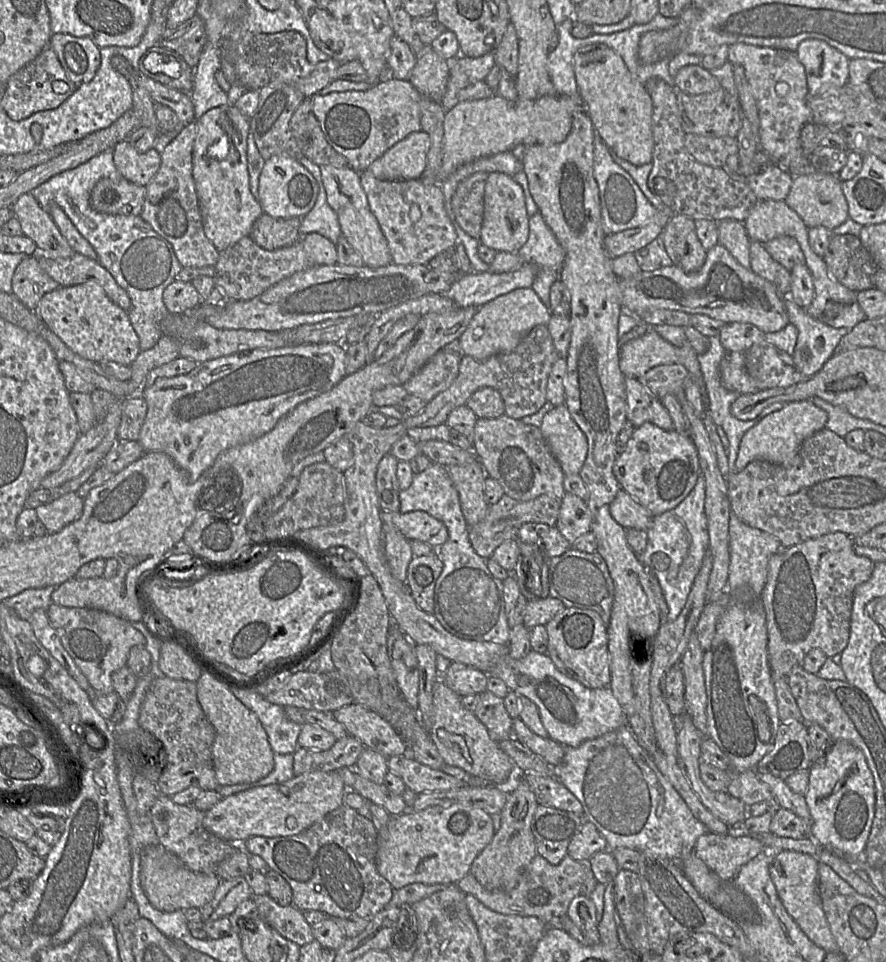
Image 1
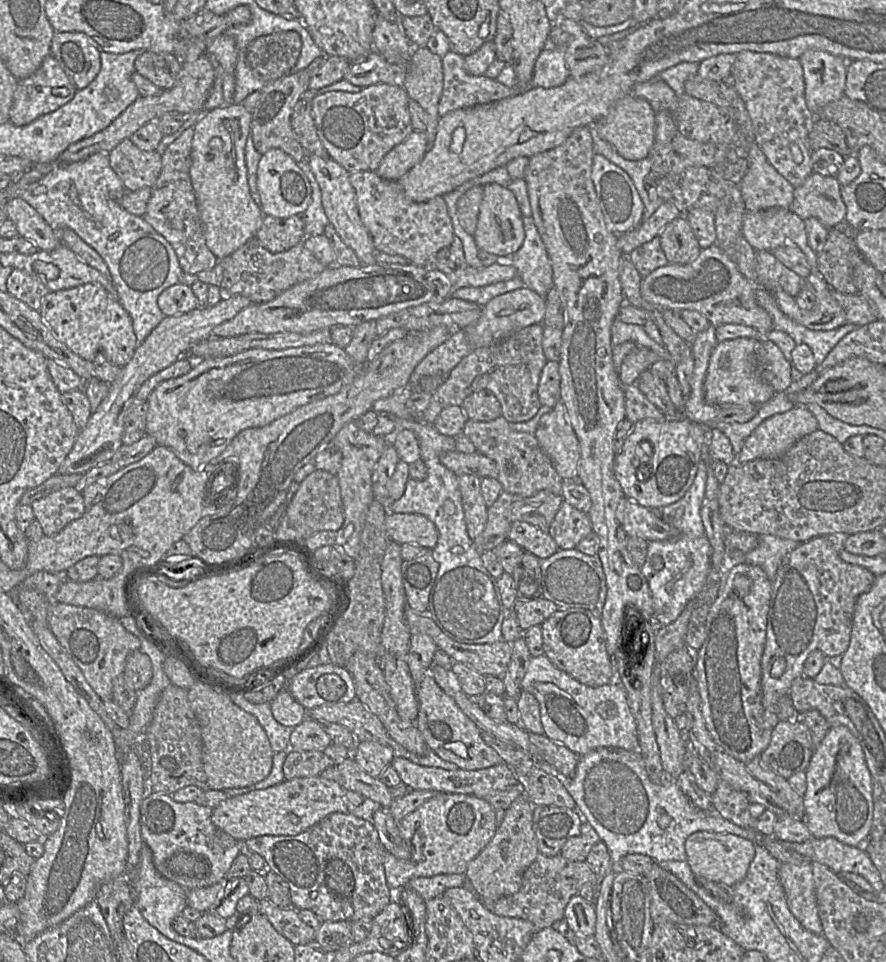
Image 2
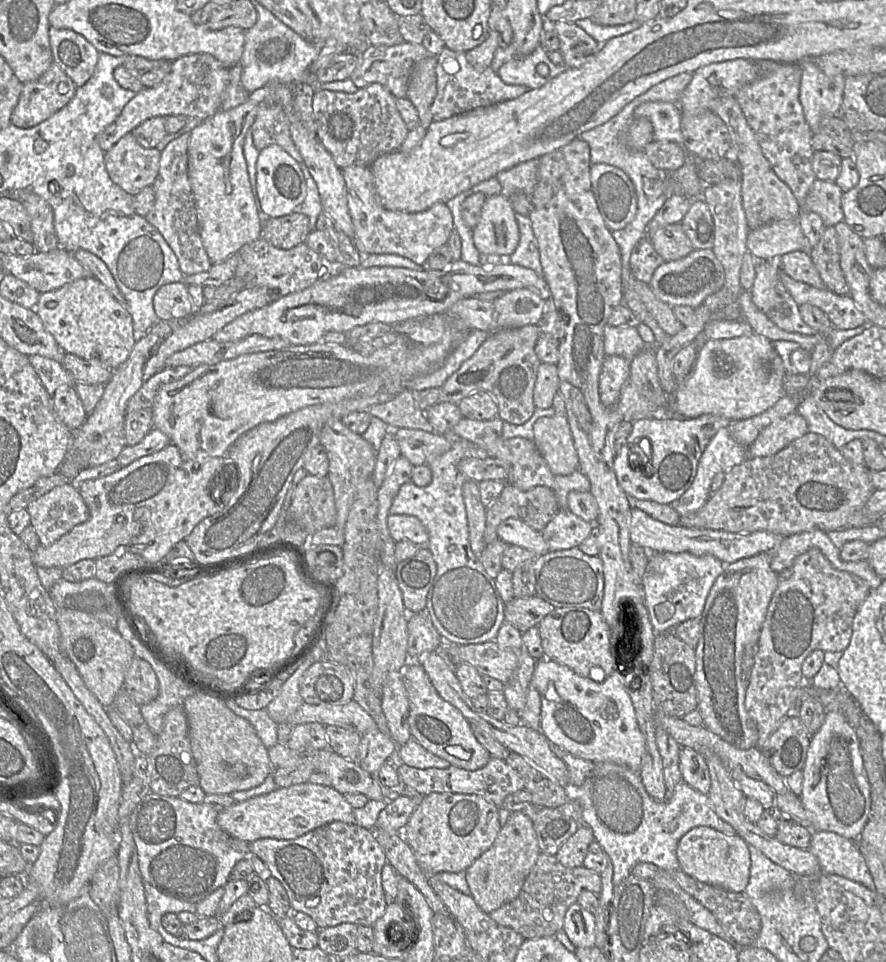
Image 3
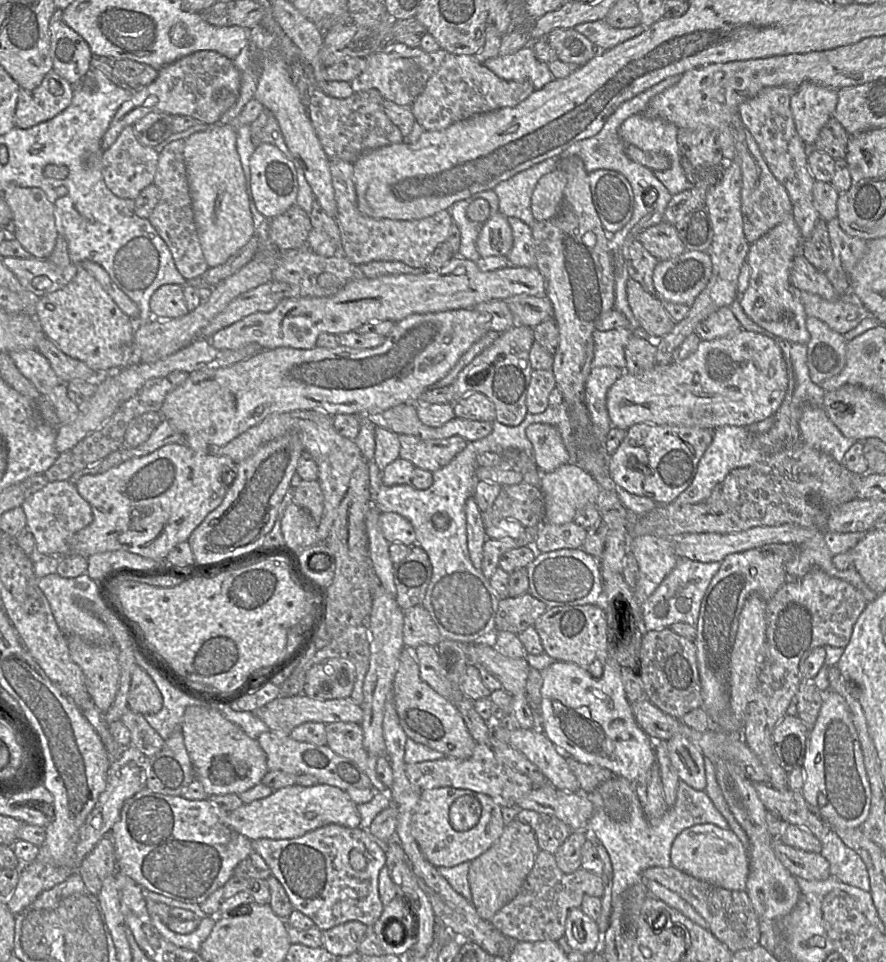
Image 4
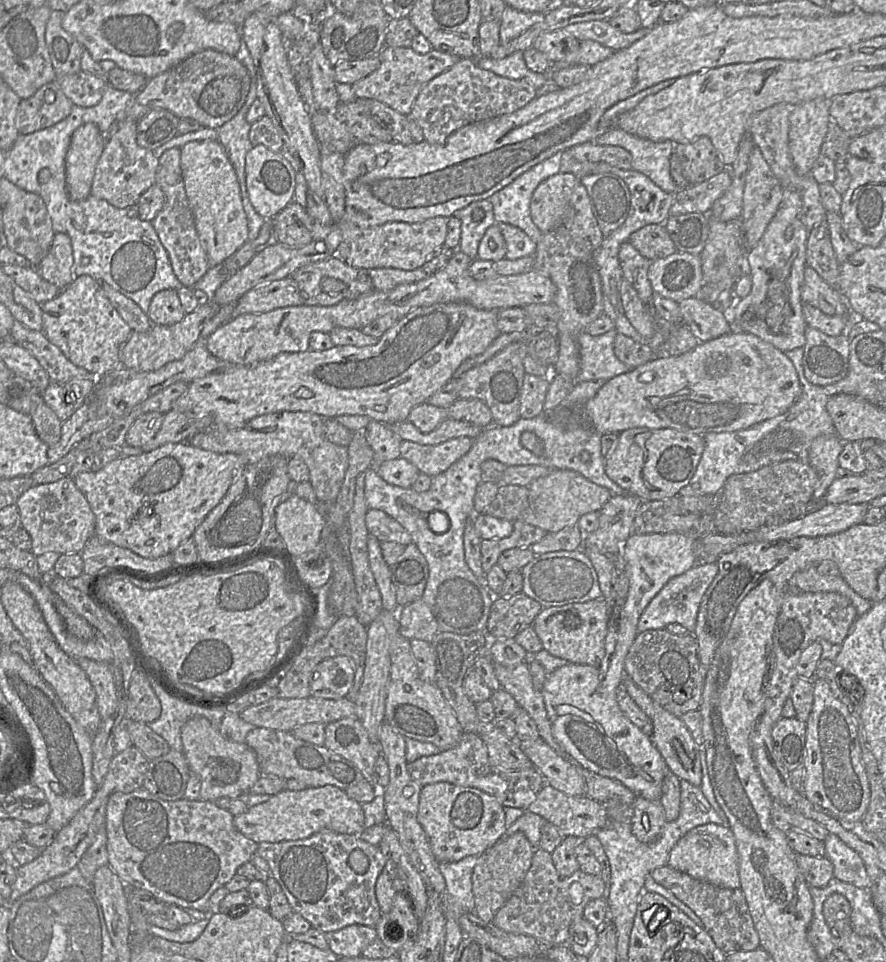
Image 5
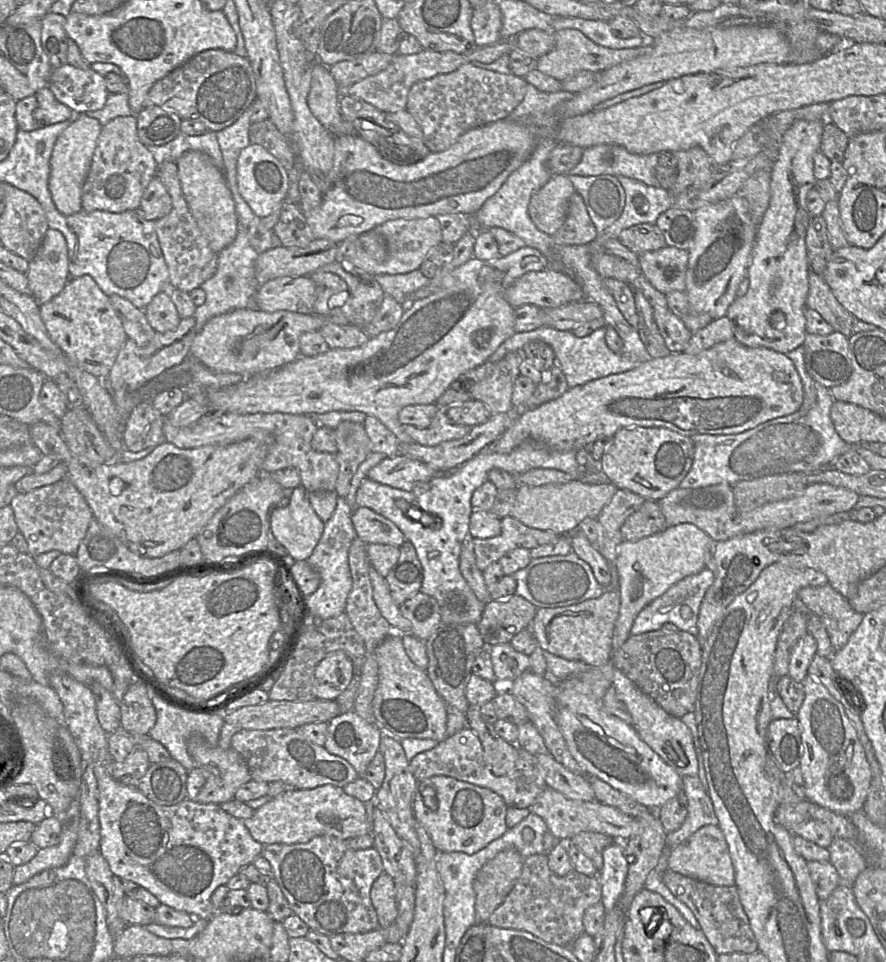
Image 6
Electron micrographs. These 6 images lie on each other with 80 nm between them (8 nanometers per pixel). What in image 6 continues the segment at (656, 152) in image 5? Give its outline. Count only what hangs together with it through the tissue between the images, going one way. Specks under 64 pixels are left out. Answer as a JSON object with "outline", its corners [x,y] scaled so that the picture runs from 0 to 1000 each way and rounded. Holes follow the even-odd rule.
{"outline":[[[673,151],[659,155],[655,168],[643,177],[653,183],[707,183],[743,194],[739,174],[743,160],[717,160],[696,151]]]}

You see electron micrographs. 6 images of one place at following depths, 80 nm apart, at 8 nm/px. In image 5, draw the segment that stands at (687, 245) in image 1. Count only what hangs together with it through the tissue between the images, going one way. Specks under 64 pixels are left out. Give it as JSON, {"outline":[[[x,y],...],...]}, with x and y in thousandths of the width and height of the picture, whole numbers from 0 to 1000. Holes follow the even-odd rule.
{"outline":[[[731,233],[714,241],[709,251],[728,268],[751,268],[763,260],[748,233]]]}

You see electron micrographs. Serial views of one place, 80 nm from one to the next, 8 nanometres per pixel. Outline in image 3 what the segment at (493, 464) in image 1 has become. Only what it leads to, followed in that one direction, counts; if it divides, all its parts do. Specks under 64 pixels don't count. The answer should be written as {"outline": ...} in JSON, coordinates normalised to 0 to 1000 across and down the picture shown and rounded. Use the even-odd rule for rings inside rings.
{"outline":[[[562,432],[553,437],[535,437],[521,433],[510,445],[508,451],[501,452],[526,456],[547,467],[552,475],[561,476],[572,481],[574,493],[571,502],[578,503],[589,510],[598,509],[605,505],[615,505],[624,509],[626,494],[607,469],[603,458],[589,454],[569,456],[565,452],[567,444],[568,437]]]}

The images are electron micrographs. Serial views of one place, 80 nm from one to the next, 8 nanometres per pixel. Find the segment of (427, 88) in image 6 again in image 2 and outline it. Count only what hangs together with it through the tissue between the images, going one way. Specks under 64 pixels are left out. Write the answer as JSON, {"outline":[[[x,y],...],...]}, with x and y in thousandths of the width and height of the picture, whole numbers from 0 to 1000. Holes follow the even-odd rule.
{"outline":[[[510,52],[499,59],[499,72],[500,94],[494,108],[497,122],[516,113],[562,105],[593,94],[570,89],[547,78],[529,77],[524,69],[524,59]]]}

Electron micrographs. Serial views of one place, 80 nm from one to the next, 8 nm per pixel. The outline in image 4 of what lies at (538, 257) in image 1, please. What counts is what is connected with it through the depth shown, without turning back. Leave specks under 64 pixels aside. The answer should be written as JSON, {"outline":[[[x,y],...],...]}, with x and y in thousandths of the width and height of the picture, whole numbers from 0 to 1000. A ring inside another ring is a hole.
{"outline":[[[574,226],[573,231],[579,244],[578,258],[571,265],[576,275],[581,278],[605,278],[600,237],[581,226]]]}

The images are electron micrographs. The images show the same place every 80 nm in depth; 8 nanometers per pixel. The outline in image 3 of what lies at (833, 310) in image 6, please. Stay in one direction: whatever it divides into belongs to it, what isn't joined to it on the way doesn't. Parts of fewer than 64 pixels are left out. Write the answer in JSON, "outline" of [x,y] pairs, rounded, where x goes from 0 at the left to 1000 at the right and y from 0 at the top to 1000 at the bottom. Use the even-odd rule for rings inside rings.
{"outline":[[[897,260],[884,264],[878,269],[881,280],[896,291],[923,300],[932,300],[932,296],[911,260]]]}

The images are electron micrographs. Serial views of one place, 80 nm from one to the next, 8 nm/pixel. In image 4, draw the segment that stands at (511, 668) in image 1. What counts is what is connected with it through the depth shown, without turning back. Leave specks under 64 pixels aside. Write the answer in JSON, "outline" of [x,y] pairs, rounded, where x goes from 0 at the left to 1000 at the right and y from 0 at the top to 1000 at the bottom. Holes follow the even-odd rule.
{"outline":[[[687,664],[687,680],[685,681],[681,692],[681,700],[677,705],[670,705],[661,694],[652,692],[648,689],[639,689],[634,687],[626,687],[624,690],[609,698],[612,704],[612,713],[609,717],[611,728],[607,740],[607,757],[609,757],[613,762],[622,769],[622,771],[639,786],[644,787],[658,794],[672,795],[686,799],[692,804],[692,806],[705,809],[712,814],[718,815],[723,807],[731,802],[734,798],[740,793],[740,785],[738,780],[738,770],[726,760],[716,746],[712,732],[707,725],[703,712],[702,694],[703,693],[698,687],[698,668],[694,667],[694,669],[690,670]]]}

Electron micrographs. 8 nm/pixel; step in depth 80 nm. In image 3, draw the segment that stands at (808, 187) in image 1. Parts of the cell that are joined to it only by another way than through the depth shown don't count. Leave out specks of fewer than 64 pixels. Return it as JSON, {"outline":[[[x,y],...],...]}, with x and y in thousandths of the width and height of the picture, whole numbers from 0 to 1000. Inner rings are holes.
{"outline":[[[922,186],[916,191],[907,212],[907,217],[922,221],[930,235],[941,236],[951,230],[949,215],[951,199],[942,189]]]}

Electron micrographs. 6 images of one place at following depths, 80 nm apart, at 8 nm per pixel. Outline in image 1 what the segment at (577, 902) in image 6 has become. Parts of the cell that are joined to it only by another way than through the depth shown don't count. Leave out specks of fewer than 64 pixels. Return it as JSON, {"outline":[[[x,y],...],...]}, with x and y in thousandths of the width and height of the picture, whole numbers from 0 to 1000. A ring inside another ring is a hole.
{"outline":[[[605,888],[577,925],[549,924],[532,907],[526,909],[515,919],[524,928],[536,931],[544,940],[559,948],[570,951],[604,952],[619,962],[624,953],[639,951],[644,936],[655,929],[656,920],[665,907],[666,902],[663,896],[653,896],[641,889],[633,896],[624,899],[611,889]]]}

